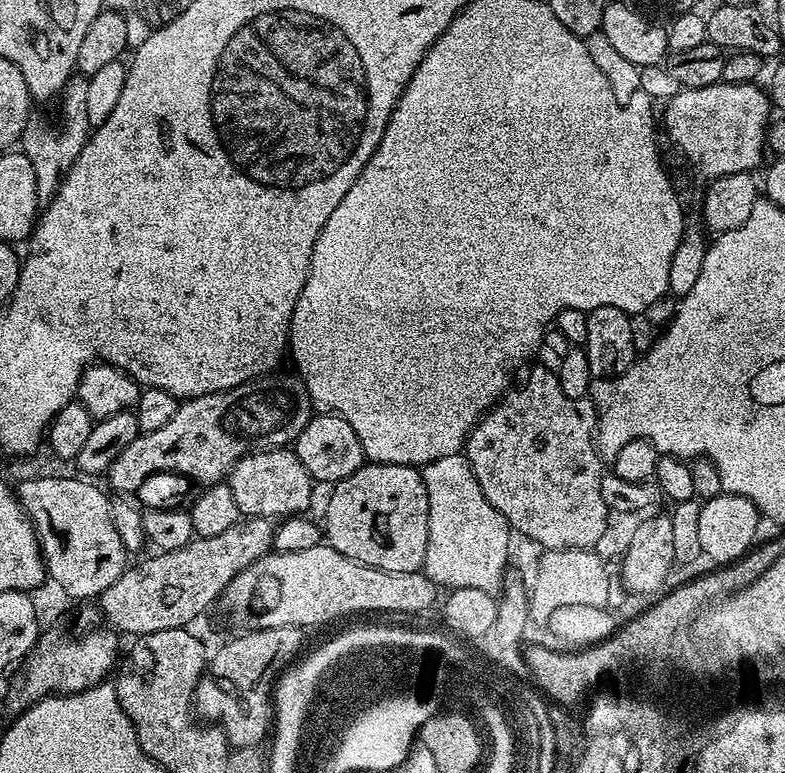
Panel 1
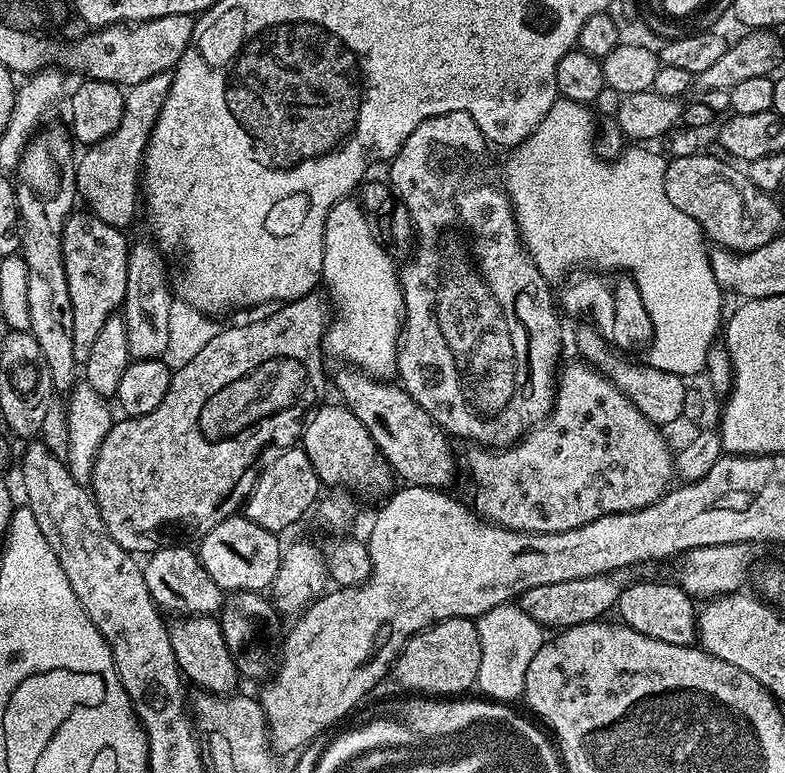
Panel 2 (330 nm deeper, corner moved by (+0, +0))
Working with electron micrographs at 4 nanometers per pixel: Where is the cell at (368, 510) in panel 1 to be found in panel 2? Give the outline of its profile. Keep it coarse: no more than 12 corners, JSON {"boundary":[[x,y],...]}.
{"boundary":[[347,406],[307,417],[321,485],[379,501],[394,473]]}

